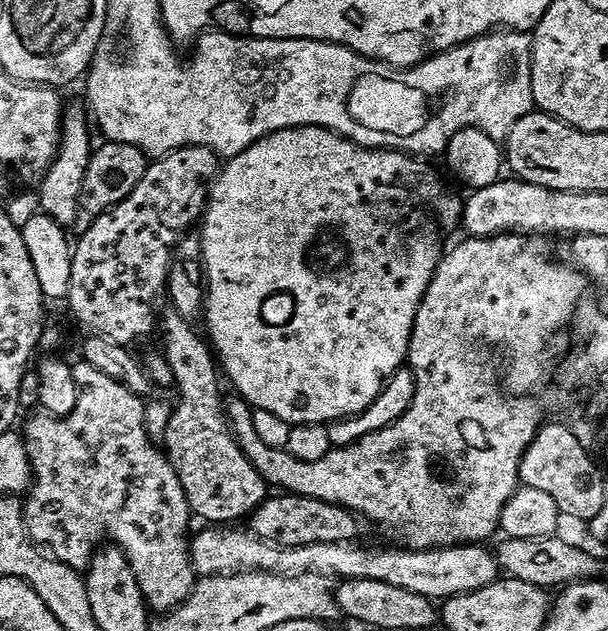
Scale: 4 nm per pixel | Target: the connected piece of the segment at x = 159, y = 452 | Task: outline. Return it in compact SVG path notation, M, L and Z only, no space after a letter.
M79 361L73 364L75 383L78 386L78 400L75 407L67 415L60 417L47 413L34 415L26 423L24 430L24 442L26 452L30 458L30 474L32 482L24 495L24 518L26 520L26 532L30 535L30 540L36 544L43 552L49 553L53 558L59 559L64 565L74 568L75 571L85 572L90 566L90 561L95 555L96 548L103 542L102 538L107 535L109 542L118 547L127 557L128 565L131 566L132 573L135 574L136 584L139 585L140 593L145 599L145 604L151 612L169 613L178 607L187 597L194 592L196 582L196 572L194 562L190 556L190 519L192 512L188 505L188 497L184 497L184 489L172 469L170 460L167 459L165 450L155 440L150 438L145 427L145 407L143 396L129 391L126 386L113 379L99 368L94 368L92 364Z

